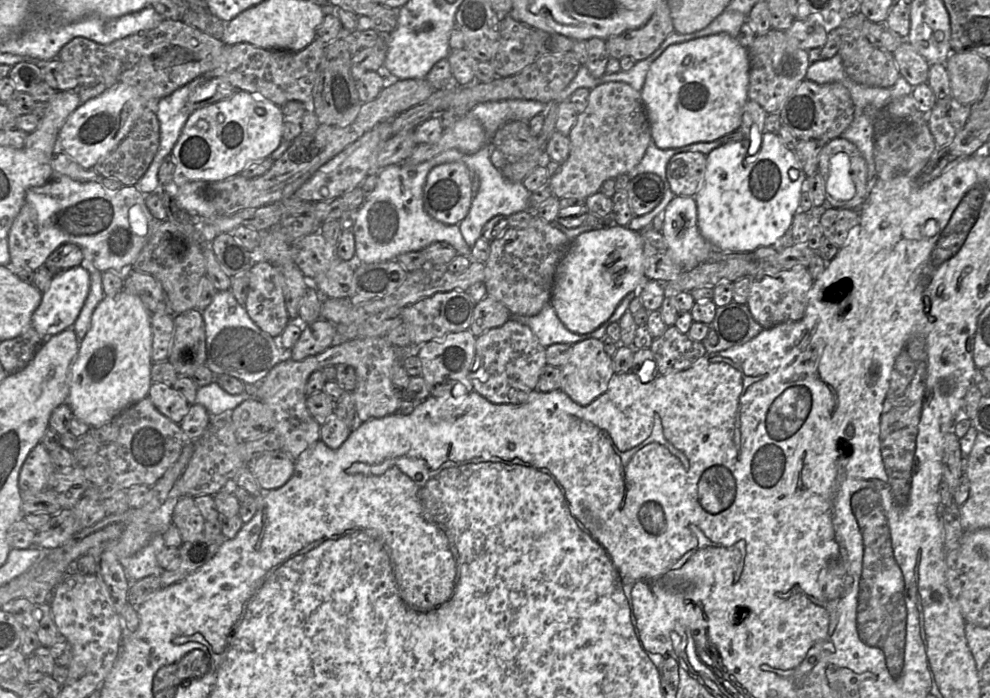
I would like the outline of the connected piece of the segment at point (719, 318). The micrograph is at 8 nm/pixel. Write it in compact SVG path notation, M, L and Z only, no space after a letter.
M735 302L717 307L714 320L709 327L716 332L718 343L705 347L706 354L745 344L764 329L754 320L746 304Z

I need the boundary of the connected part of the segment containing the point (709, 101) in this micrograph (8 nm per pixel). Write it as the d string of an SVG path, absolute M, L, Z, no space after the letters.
M725 32L669 45L650 65L641 98L650 126L651 139L660 149L680 148L720 139L739 128L742 108L748 98L748 48Z

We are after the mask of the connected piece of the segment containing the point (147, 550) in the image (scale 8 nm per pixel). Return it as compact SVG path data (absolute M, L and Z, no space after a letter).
M156 534L150 542L136 554L119 559L130 581L138 581L151 575L159 574L161 568L157 555L166 547L163 534Z

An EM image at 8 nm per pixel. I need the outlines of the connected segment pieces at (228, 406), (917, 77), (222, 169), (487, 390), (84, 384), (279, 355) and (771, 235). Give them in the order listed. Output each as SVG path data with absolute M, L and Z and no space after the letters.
M217 381L199 387L195 404L203 405L211 416L219 416L221 413L230 413L241 402L251 398L245 390L240 394L230 394L220 387Z
M905 39L893 52L900 75L913 87L926 83L930 64Z
M242 90L195 110L189 115L171 152L173 184L179 187L197 180L210 183L240 175L247 166L269 158L279 147L284 122L280 106Z
M508 320L476 338L474 364L471 371L473 388L494 404L512 404L537 392L537 383L546 363L546 348L532 330L515 320Z
M124 289L115 296L104 296L94 309L89 330L79 342L78 353L69 372L68 404L75 417L91 428L99 428L111 422L129 406L148 397L151 383L152 332L151 313L141 299Z
M231 290L217 291L210 305L201 313L206 335L205 365L216 376L227 374L240 379L245 385L256 385L275 365L284 359L289 359L287 351L281 348L278 339L261 330L253 322Z
M764 131L757 153L748 153L750 140L726 143L706 155L703 182L694 199L697 224L702 237L720 251L752 253L759 247L785 248L791 245L791 225L799 211L800 195L806 175L794 151L789 150L778 134Z

